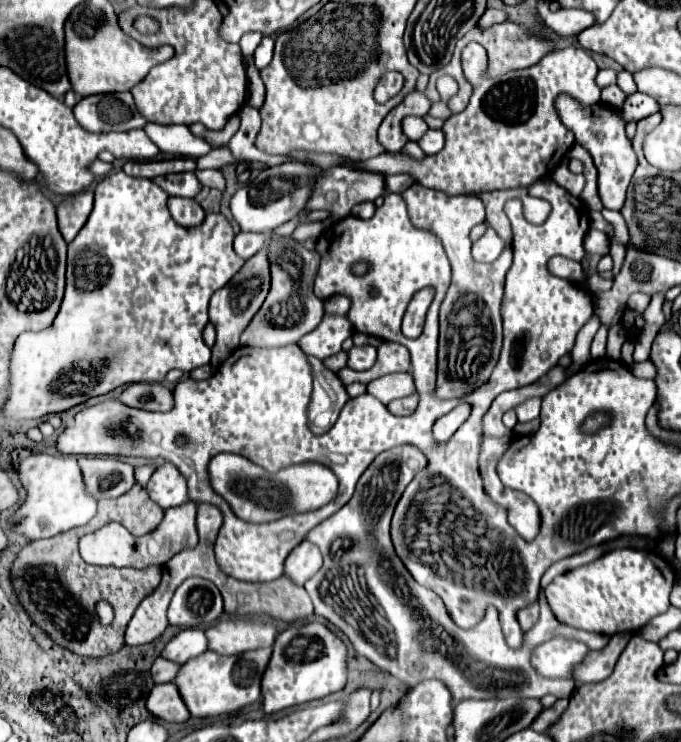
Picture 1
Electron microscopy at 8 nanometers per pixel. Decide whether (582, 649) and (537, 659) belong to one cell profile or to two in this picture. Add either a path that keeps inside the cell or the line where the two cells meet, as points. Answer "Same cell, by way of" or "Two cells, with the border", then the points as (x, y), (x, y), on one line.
Same cell, by way of (558, 657)

